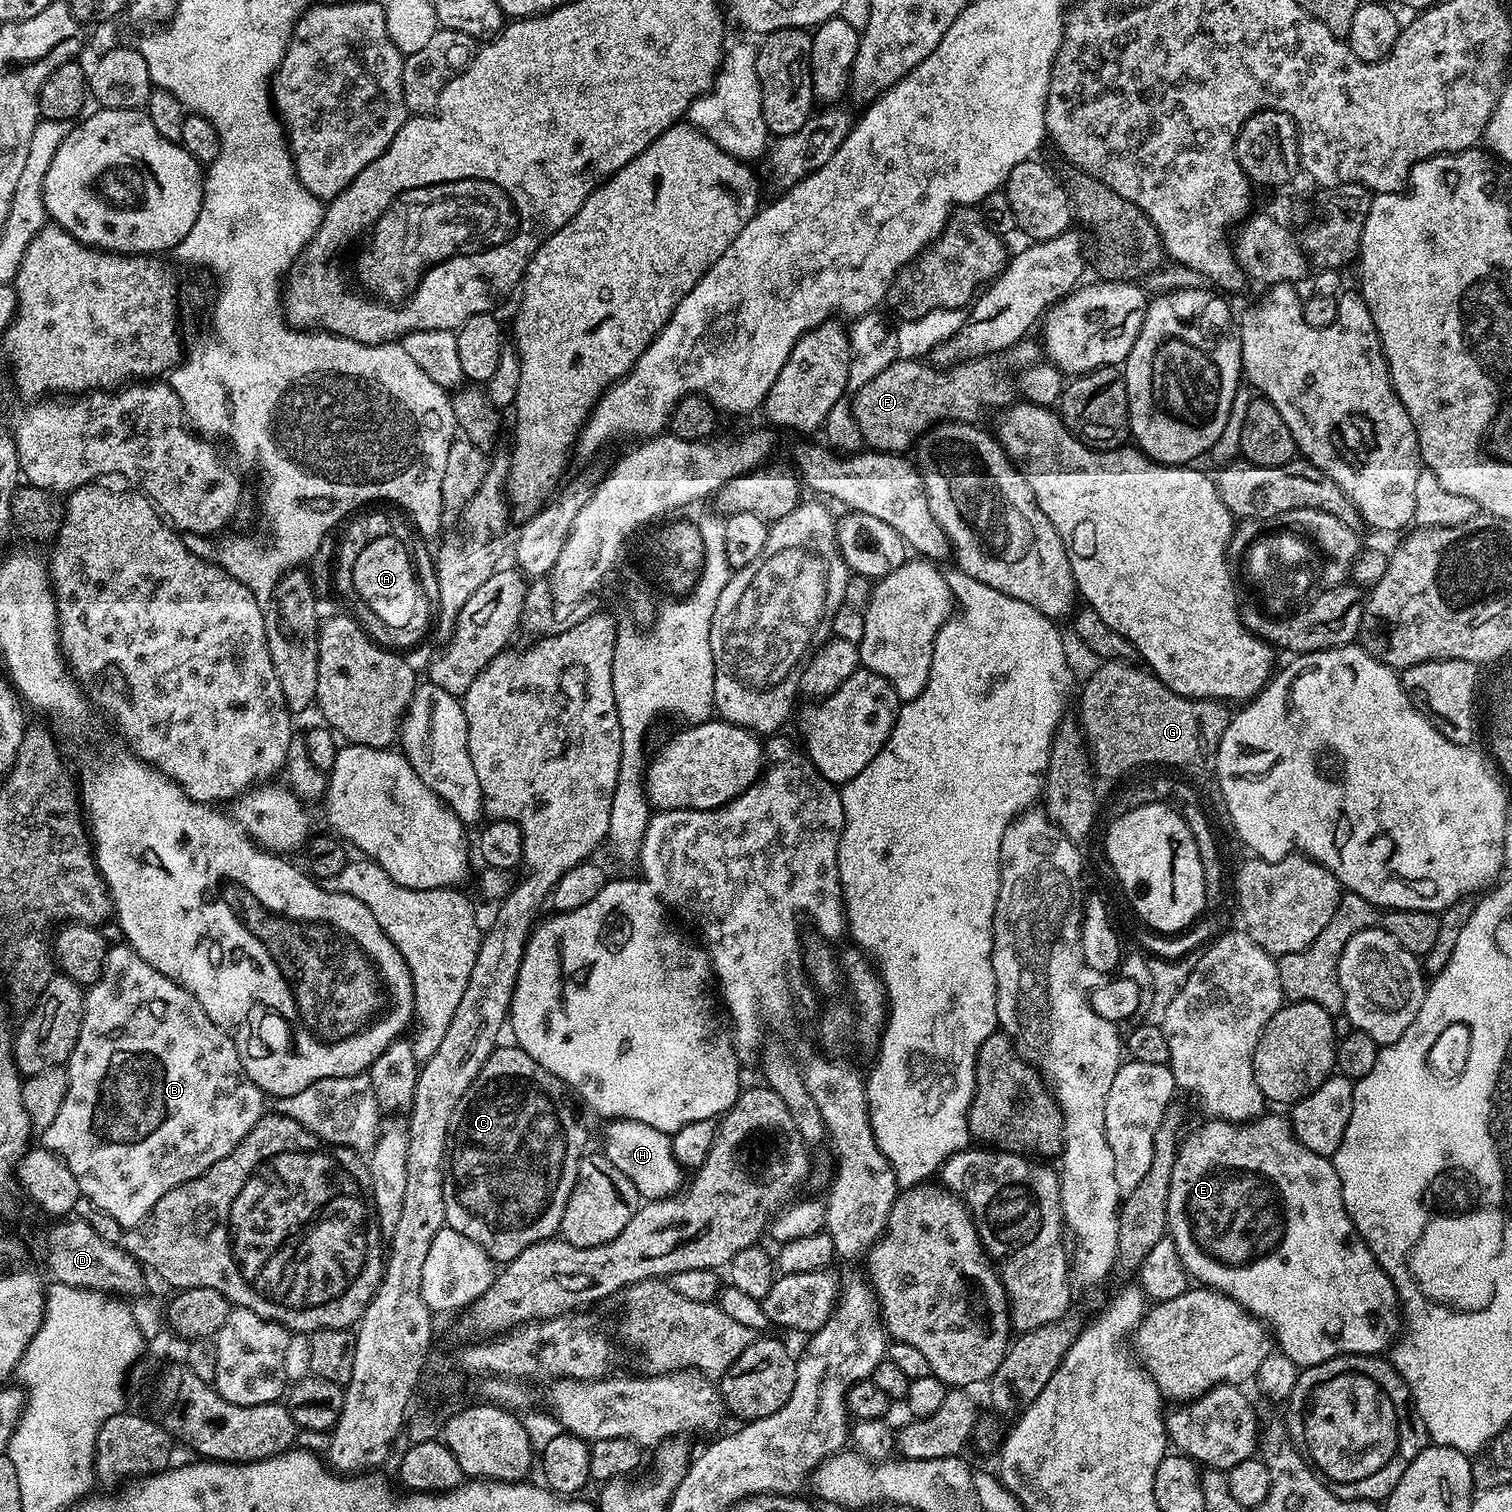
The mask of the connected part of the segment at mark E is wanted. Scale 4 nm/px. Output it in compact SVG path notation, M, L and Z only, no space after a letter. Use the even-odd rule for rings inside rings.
M1261 1115L1247 1122L1232 1123L1226 1120L1209 1119L1208 1124L1200 1128L1200 1136L1183 1137L1173 1163L1170 1175L1169 1197L1166 1198L1165 1222L1167 1239L1172 1241L1174 1250L1182 1262L1184 1271L1197 1285L1223 1292L1234 1302L1238 1302L1251 1316L1266 1321L1279 1351L1284 1352L1303 1369L1321 1364L1335 1356L1378 1356L1391 1349L1402 1328L1400 1299L1396 1294L1392 1280L1384 1273L1384 1267L1369 1250L1367 1242L1360 1236L1344 1208L1344 1199L1340 1189L1340 1179L1334 1170L1331 1159L1306 1150L1300 1139L1292 1132L1292 1125L1280 1116Z

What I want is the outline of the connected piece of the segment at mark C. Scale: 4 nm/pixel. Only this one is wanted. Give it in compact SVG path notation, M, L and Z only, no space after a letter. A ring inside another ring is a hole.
M498 1046L486 1058L478 1078L462 1094L452 1115L444 1169L444 1222L466 1234L497 1265L518 1258L522 1250L559 1233L566 1202L574 1190L581 1156L588 1136L568 1101L563 1080L546 1070L519 1046Z

